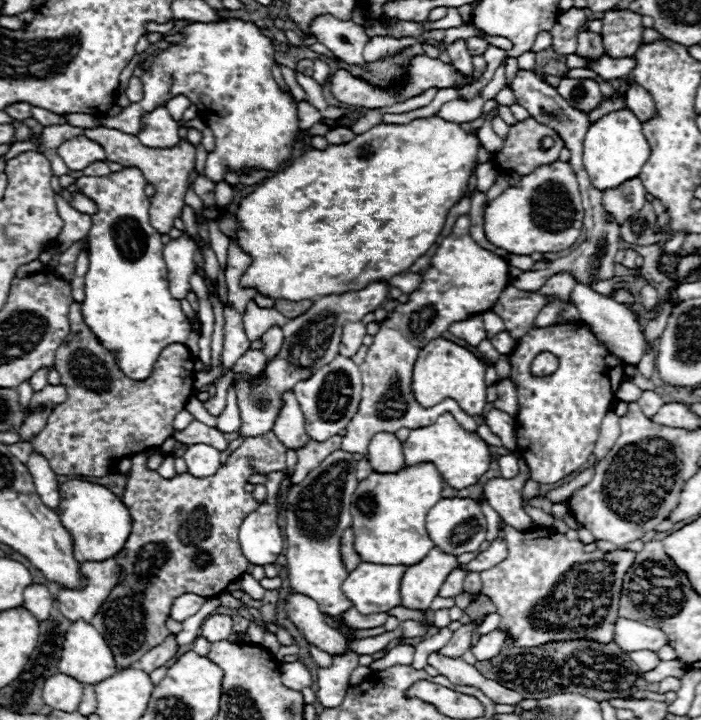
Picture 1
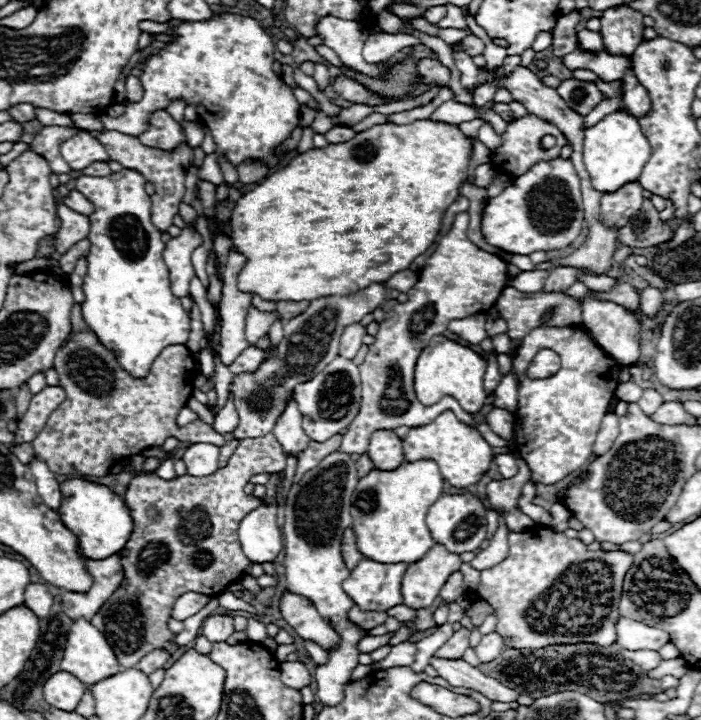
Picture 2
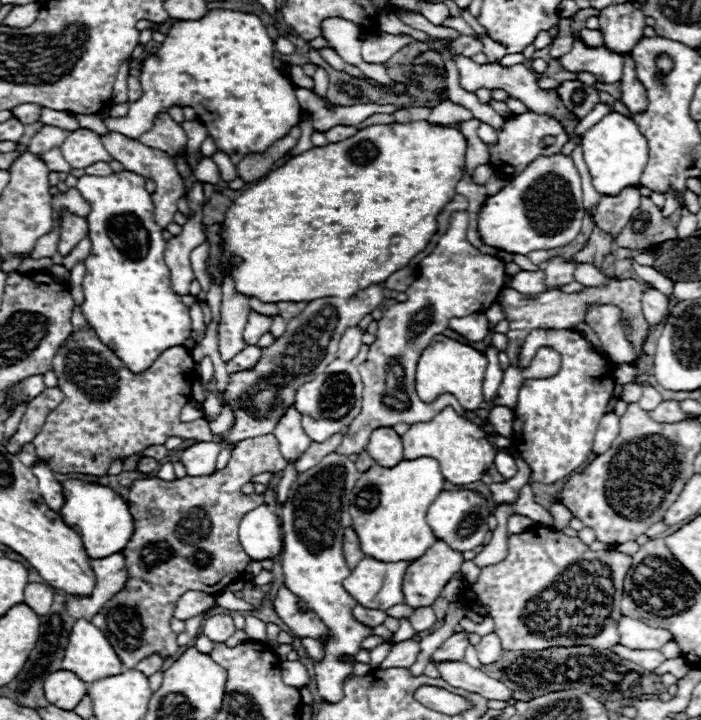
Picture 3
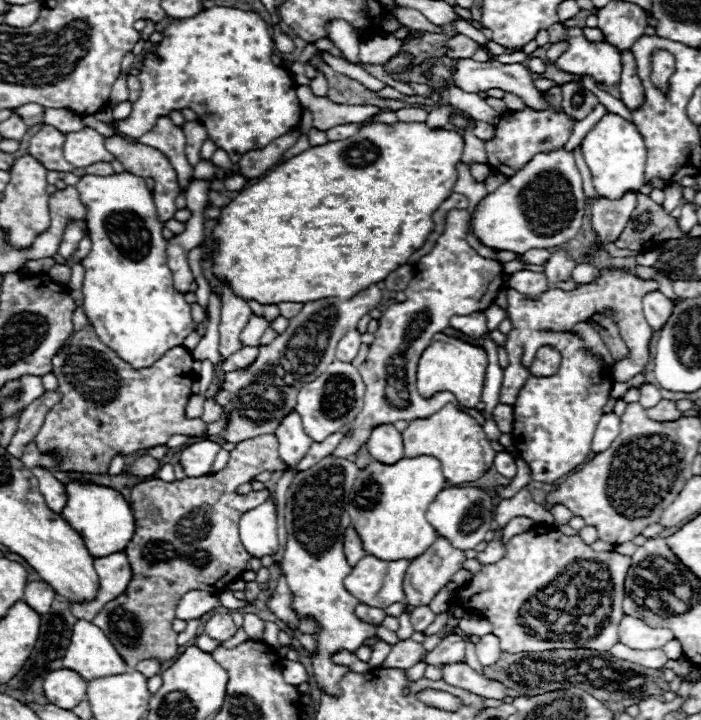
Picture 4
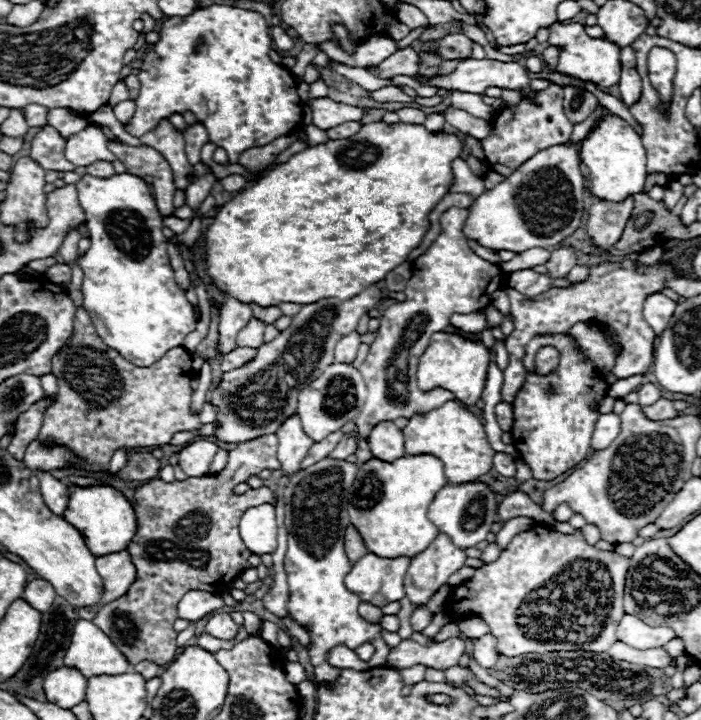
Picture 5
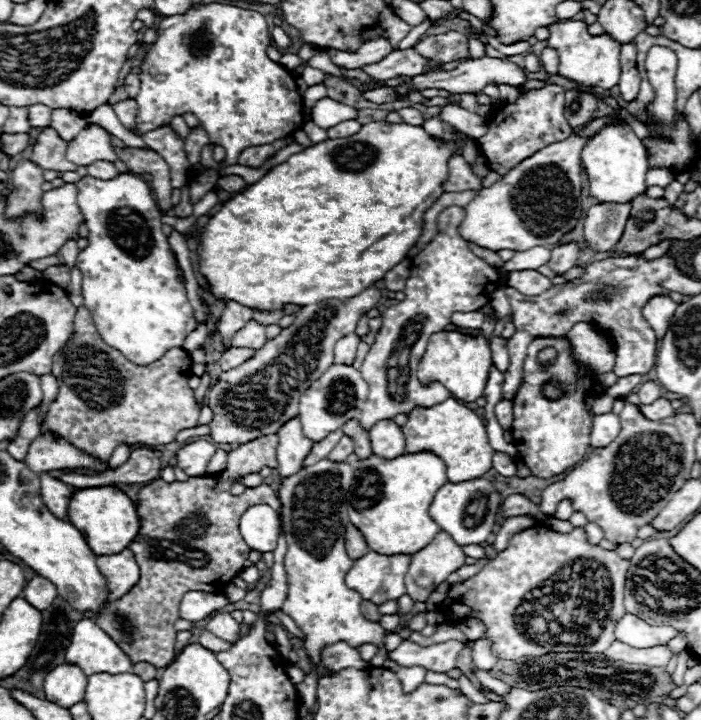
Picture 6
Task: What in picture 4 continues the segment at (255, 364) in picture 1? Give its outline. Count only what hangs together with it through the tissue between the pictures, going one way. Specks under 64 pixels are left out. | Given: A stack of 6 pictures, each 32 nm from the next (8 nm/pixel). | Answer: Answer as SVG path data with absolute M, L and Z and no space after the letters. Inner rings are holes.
M244 346L242 350L234 352L230 358L222 360L222 370L224 372L232 372L232 370L238 370L238 368L246 368L248 364L252 364L258 356L258 348L252 348L252 346Z

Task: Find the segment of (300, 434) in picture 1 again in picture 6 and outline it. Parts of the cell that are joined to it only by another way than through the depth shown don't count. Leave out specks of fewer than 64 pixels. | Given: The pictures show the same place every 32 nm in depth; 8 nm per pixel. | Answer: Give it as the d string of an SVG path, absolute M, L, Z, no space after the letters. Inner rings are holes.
M292 418L290 422L286 422L286 426L282 426L282 430L278 430L278 450L276 450L278 474L282 478L298 474L298 470L304 468L302 462L310 454L312 444L314 442L310 442L302 434L302 426L300 426L298 418Z

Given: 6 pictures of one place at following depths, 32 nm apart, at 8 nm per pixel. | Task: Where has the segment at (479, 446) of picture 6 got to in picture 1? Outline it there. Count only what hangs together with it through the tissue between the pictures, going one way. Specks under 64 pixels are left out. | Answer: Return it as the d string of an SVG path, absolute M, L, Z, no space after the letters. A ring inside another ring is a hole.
M450 412L438 416L438 420L430 426L410 430L408 440L404 442L404 458L406 464L418 464L418 462L434 462L444 478L452 488L462 490L466 486L472 486L480 480L480 476L488 470L492 454L488 444L476 434L464 430Z

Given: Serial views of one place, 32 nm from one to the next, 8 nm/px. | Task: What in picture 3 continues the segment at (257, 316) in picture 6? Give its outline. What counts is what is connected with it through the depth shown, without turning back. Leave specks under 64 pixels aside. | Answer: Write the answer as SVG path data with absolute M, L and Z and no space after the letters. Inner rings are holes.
M251 298L249 300L250 308L255 310L260 314L265 314L268 316L277 316L279 314L278 308L274 303L264 303L260 302L257 298Z

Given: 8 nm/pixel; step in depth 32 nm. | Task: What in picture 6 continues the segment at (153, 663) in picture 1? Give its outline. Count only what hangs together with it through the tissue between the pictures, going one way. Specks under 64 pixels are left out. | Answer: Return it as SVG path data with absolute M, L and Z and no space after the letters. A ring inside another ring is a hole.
M134 664L134 668L132 668L132 672L136 672L144 682L148 682L148 680L154 680L156 676L158 676L158 670L154 668L154 666L148 666L148 664Z

